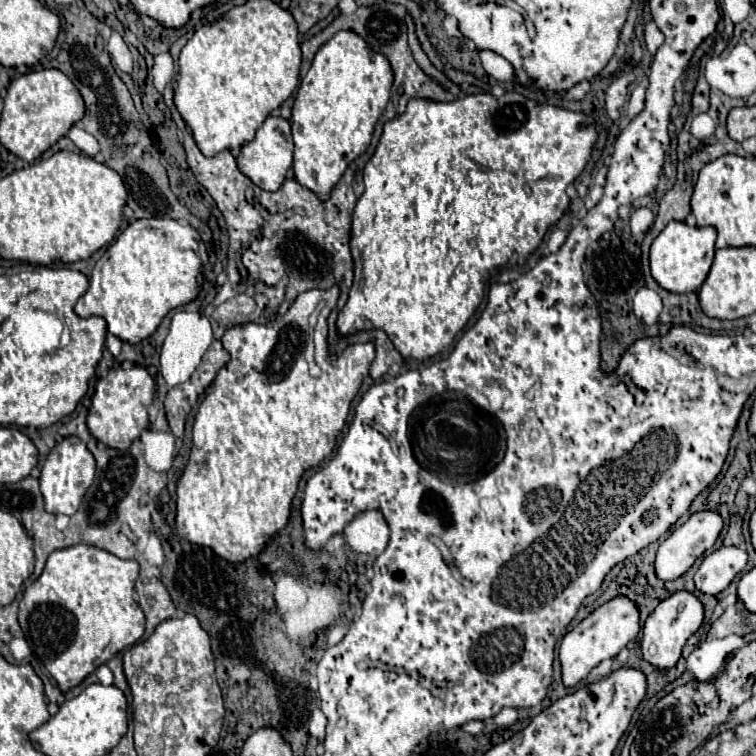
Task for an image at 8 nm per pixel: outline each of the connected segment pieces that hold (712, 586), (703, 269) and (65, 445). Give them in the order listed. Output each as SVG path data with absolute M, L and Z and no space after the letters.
M719 547L703 559L695 573L695 587L705 595L717 595L743 571L747 553L739 547Z
M671 221L651 245L649 253L651 275L663 289L671 293L697 291L707 279L707 273L711 269L715 257L715 237L717 237L715 227L697 227L697 225L691 227L685 221Z
M65 437L61 443L57 443L49 451L45 465L41 469L39 481L41 481L41 493L45 499L45 511L53 515L59 515L59 513L73 515L79 509L85 491L93 483L93 477L95 477L93 453L87 449L87 445L79 437Z

